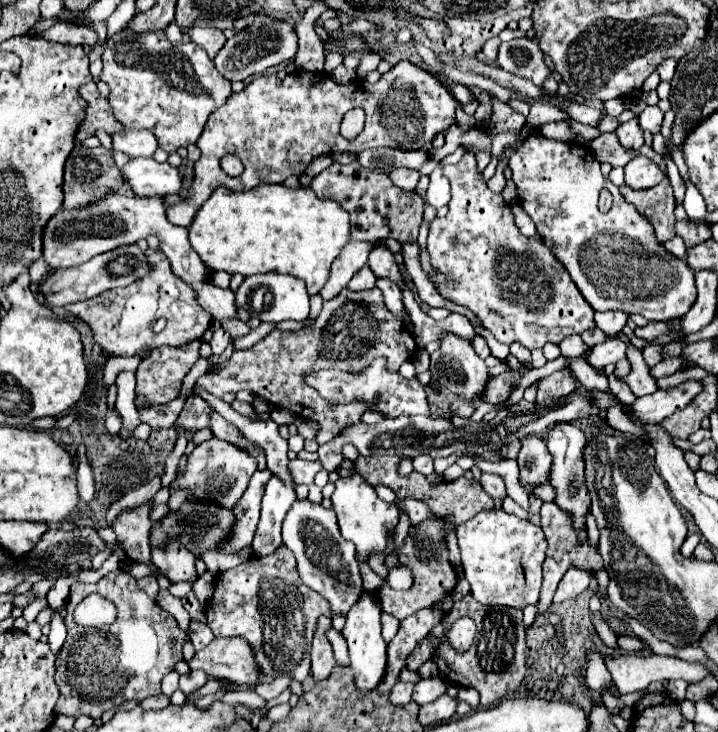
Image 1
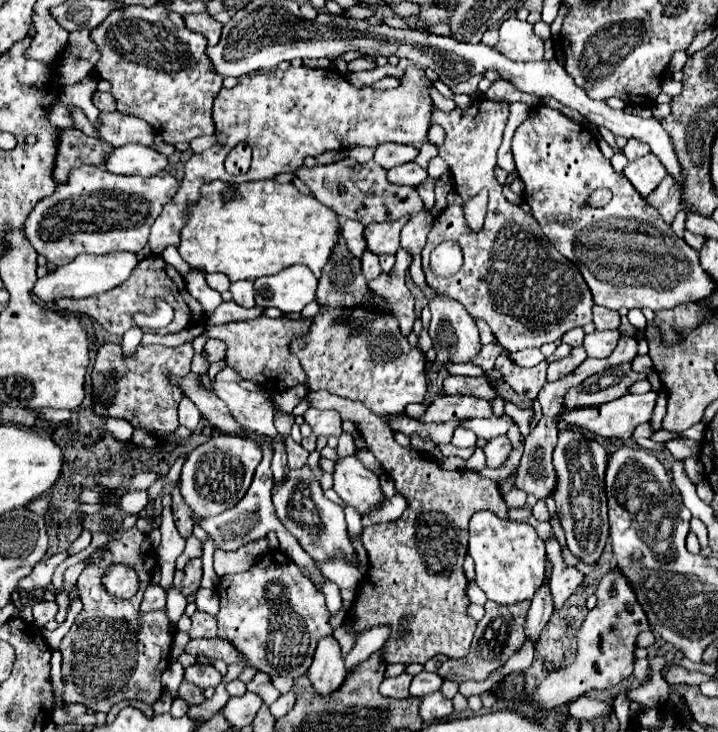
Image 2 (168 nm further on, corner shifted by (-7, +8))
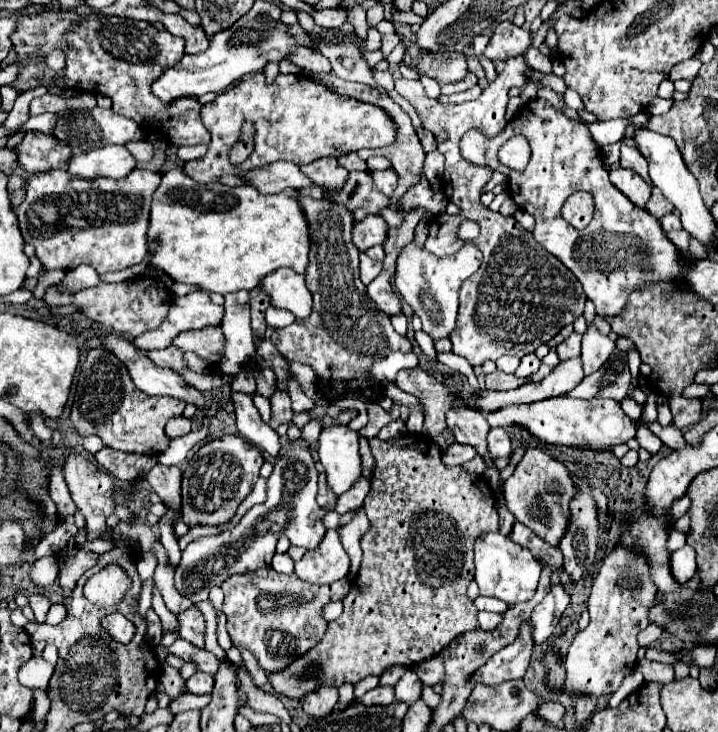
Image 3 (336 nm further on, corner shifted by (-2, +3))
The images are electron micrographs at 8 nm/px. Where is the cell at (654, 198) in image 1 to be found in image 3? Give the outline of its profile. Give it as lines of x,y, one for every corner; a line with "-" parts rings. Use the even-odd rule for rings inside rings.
654,187
654,189
652,189
652,197
650,197
648,203
646,203
646,209
648,209
656,219
660,219
662,215
670,213
670,211
674,209
674,205
662,195
662,191
660,191
658,187

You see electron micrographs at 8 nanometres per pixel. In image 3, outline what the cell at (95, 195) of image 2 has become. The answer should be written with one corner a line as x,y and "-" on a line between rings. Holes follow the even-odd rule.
54,169
44,173
34,173
26,177
24,201
16,207
20,231
26,243
36,249
36,257
46,269
70,271
80,263
94,267
98,273
122,271
138,265
148,255
146,225
150,215
152,193
160,185
160,175
148,169
132,169
130,175
122,179
100,177
94,181
82,181
82,177
70,177
70,173

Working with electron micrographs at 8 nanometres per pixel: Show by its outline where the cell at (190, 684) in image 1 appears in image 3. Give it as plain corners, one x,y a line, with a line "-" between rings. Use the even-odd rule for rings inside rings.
194,673
188,681
186,681
186,689
194,695
204,695
210,693
210,689
214,687
214,677
206,675
206,673

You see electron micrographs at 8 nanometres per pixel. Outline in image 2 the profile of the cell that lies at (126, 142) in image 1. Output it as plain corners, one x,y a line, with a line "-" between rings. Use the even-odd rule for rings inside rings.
121,112
101,114
103,126
99,128
99,138
103,138
111,146
125,146
131,142
151,146
155,130
141,118
127,116

